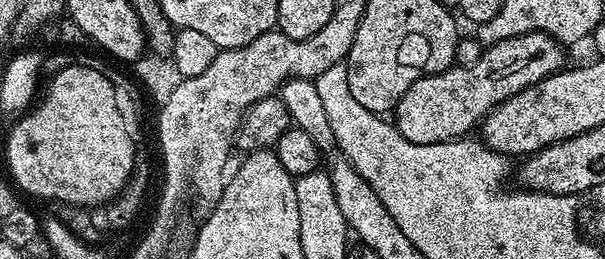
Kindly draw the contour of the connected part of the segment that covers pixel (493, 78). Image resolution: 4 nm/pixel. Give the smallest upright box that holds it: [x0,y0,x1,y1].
[394,32,565,144]

